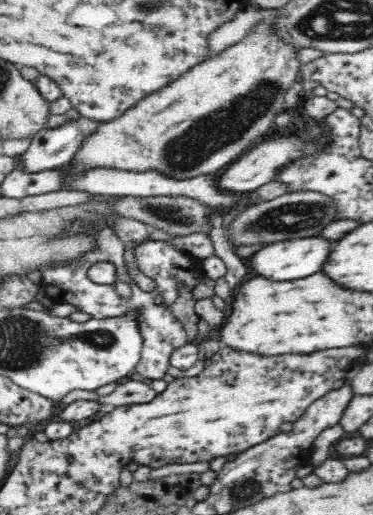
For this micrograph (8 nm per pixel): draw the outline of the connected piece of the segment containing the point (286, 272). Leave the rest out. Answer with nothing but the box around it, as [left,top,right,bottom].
[245,237,335,280]

